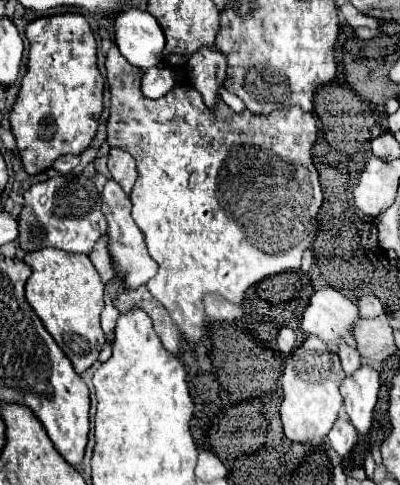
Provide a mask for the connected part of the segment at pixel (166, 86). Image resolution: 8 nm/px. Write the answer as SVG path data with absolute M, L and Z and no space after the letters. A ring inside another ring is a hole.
M157 65L153 69L147 69L143 73L143 79L141 79L141 93L147 97L147 99L157 99L165 93L169 93L175 85L175 75L171 69L163 67L163 65Z

